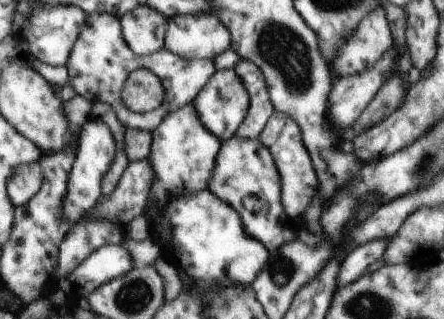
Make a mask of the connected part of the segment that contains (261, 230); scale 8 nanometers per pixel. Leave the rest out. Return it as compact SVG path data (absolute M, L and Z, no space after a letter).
M235 135L222 141L212 181L207 189L228 203L241 217L245 231L262 244L270 253L281 246L297 240L298 230L284 213L281 199L281 176L271 152L257 140L248 140Z

